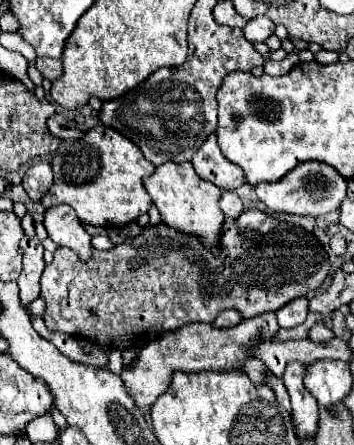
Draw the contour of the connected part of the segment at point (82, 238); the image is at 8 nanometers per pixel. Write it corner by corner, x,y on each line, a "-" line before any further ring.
54,206
44,216
44,226
48,230
48,236
58,244
74,250
82,262
88,262
88,256
92,256
92,238
76,218
76,212
66,206

